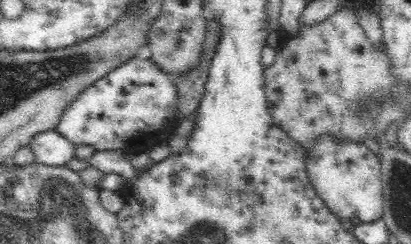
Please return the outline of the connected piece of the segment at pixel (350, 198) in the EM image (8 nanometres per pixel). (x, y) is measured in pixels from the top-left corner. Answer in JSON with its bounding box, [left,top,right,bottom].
[307,138,384,223]

